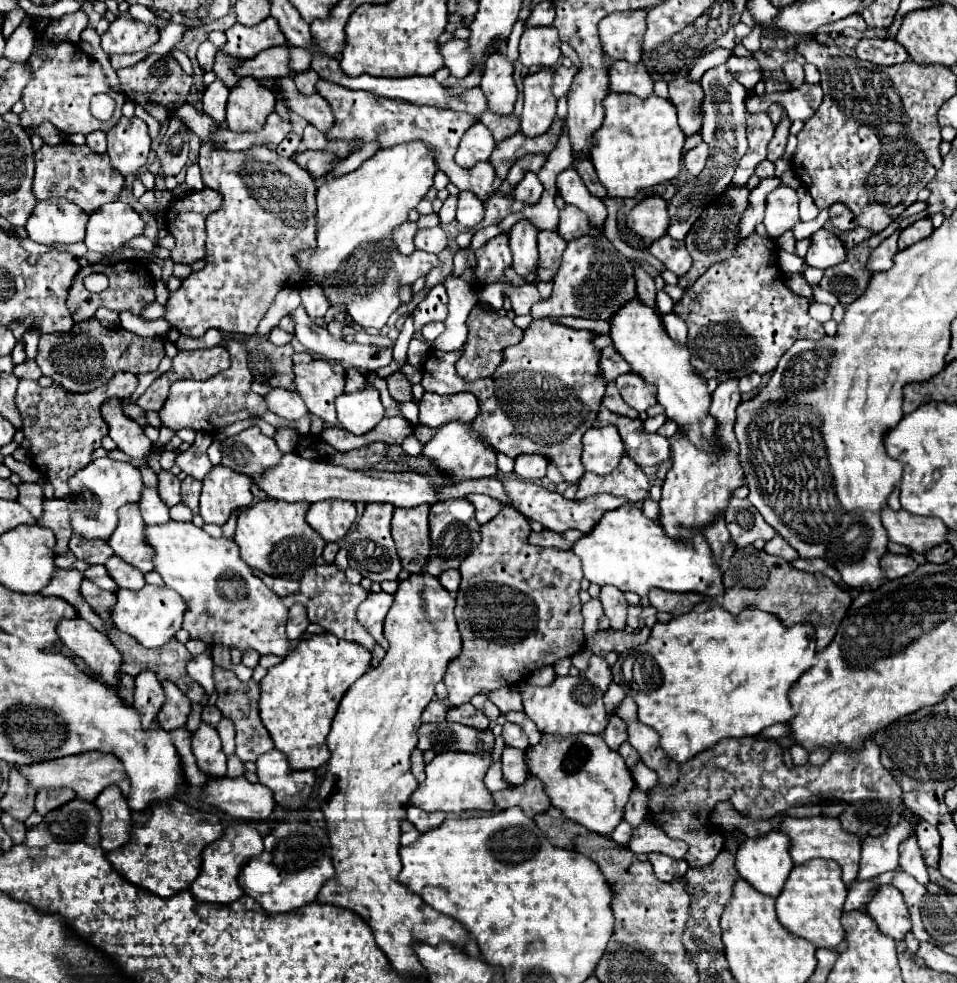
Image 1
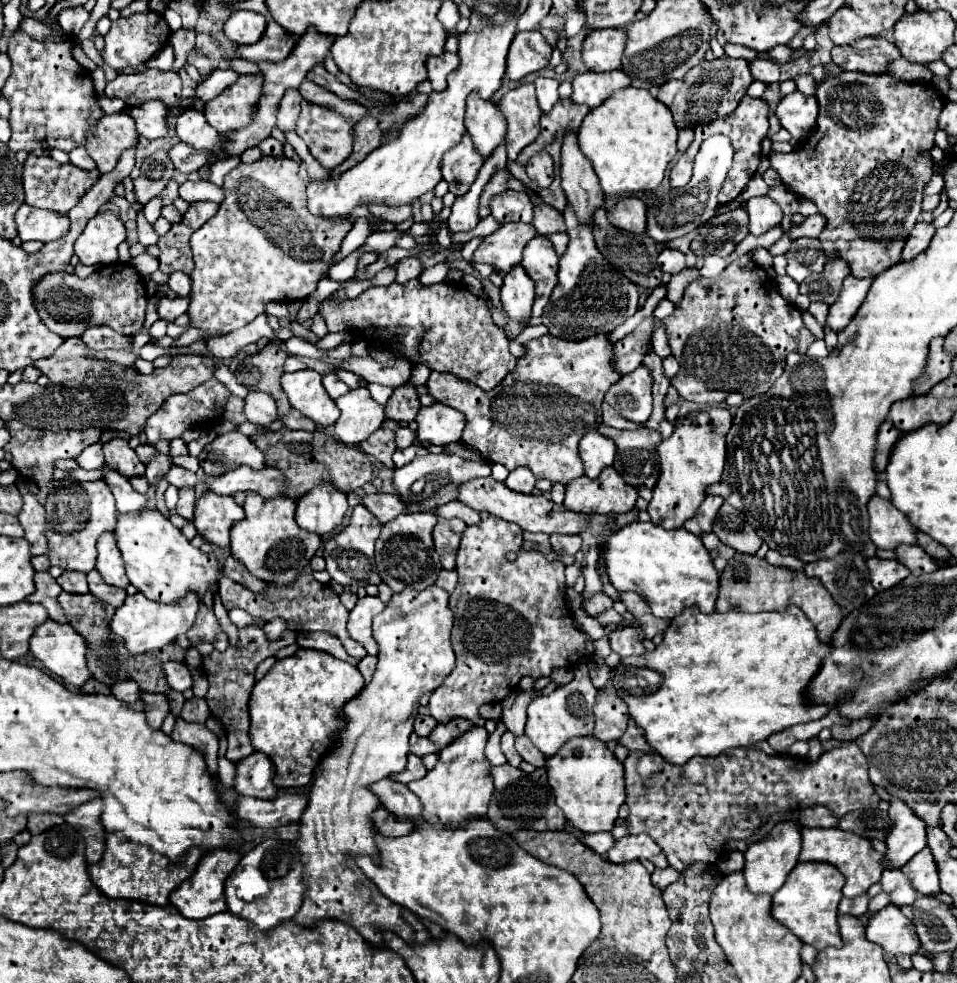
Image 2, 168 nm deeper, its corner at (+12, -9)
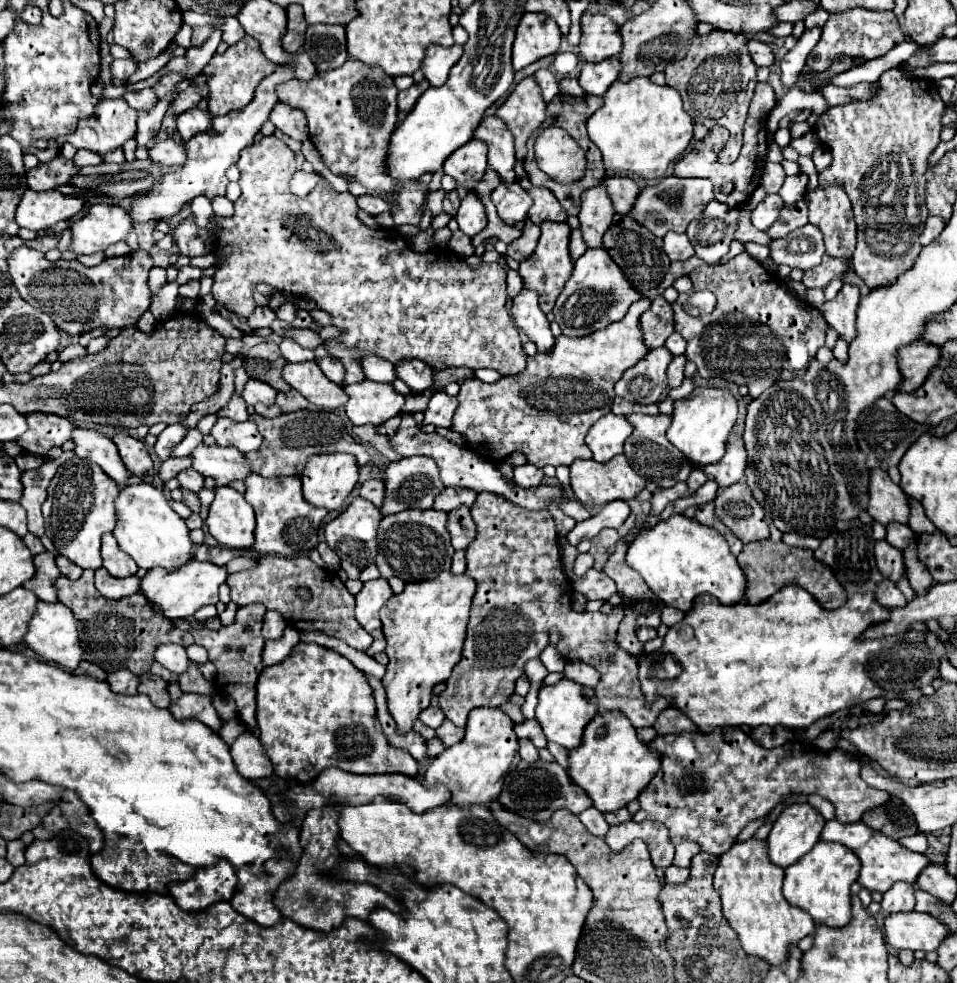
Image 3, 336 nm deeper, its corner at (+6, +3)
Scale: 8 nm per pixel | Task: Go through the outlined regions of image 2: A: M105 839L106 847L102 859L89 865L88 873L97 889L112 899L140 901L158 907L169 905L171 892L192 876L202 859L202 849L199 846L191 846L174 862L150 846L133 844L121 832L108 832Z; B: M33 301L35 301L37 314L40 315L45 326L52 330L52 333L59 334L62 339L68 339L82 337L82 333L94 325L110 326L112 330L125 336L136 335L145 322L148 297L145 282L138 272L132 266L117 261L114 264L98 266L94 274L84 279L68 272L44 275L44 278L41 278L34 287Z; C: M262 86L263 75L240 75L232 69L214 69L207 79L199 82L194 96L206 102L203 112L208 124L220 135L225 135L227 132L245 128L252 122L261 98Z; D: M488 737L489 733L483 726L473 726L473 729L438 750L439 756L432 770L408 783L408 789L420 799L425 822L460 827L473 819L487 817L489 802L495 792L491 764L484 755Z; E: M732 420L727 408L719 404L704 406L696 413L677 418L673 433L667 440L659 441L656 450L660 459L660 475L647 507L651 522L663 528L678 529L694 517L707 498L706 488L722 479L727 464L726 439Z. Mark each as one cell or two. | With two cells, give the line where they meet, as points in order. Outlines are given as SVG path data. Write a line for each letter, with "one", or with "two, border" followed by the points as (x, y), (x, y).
A: one
B: one
C: two, border (240, 75), (223, 89), (206, 103)
D: one
E: one

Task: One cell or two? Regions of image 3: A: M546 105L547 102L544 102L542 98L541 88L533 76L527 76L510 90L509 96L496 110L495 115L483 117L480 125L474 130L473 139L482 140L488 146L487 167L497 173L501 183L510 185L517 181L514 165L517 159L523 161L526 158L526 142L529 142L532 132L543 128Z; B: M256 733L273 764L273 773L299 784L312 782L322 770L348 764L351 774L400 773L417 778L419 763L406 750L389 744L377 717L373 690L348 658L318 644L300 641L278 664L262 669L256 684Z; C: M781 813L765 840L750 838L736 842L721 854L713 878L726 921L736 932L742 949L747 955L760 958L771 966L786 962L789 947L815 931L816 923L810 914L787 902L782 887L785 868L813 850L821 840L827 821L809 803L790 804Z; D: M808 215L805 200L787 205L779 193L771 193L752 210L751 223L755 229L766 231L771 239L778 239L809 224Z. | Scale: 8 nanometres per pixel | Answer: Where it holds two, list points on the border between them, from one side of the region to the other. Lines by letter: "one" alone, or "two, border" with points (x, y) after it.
A: two, border (495, 114), (513, 135), (516, 159)
B: one
C: two, border (765, 839), (767, 856), (780, 868), (784, 869)
D: two, border (785, 205), (781, 208), (776, 220), (765, 230)

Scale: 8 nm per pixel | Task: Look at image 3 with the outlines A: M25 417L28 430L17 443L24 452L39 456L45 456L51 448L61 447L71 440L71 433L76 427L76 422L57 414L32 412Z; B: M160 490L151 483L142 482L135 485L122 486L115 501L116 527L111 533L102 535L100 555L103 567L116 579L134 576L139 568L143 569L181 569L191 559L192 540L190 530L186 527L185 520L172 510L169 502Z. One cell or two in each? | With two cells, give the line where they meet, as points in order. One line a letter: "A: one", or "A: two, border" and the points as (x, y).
A: one
B: two, border (111, 532), (117, 545), (139, 567)

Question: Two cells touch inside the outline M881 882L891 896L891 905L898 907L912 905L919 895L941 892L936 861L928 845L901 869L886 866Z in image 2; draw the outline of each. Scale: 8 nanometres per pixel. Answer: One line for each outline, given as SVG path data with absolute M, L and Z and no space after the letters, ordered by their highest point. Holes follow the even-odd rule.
M928 845L920 850L919 854L915 854L908 864L901 868L905 877L912 882L913 889L919 895L933 895L940 891L940 883L936 861L931 854L931 849Z
M886 866L881 882L884 891L891 896L891 905L898 907L912 905L919 897L919 893L913 889L912 882L909 882L909 878L905 877L901 869Z

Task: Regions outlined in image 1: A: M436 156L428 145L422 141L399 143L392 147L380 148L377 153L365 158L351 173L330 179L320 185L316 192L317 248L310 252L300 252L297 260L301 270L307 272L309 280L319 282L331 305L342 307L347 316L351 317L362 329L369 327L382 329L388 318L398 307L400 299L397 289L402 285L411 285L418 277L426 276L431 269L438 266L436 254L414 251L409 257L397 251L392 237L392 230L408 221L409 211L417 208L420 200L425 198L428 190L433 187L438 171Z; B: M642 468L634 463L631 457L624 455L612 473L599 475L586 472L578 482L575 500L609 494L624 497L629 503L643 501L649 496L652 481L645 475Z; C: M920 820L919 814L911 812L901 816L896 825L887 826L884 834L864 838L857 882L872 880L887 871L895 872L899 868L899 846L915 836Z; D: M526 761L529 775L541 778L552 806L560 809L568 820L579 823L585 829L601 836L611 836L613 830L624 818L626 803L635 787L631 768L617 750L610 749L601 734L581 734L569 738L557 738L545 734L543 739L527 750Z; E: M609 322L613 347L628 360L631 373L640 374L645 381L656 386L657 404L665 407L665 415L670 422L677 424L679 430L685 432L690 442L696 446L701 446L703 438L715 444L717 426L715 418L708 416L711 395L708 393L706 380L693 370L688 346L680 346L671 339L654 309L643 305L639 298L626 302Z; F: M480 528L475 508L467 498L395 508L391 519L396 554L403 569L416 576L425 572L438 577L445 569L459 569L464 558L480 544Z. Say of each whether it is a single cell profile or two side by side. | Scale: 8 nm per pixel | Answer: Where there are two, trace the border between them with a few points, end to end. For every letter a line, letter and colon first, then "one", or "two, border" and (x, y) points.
A: one
B: one
C: one
D: one
E: one
F: two, border (431, 504), (428, 514), (430, 559), (424, 568), (425, 571)

